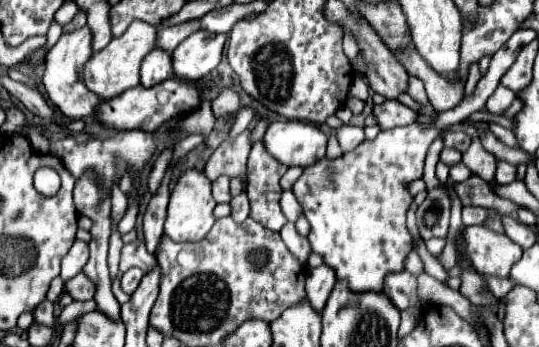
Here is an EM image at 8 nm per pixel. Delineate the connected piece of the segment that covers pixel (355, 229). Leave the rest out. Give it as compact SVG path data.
M412 122L402 128L392 128L380 132L374 140L364 140L354 150L342 154L340 158L328 160L326 156L312 166L306 166L302 176L292 186L294 196L298 198L308 222L310 222L310 246L312 252L324 258L324 264L336 270L338 280L348 280L354 292L382 292L384 276L388 272L402 272L404 258L412 250L412 236L406 228L406 210L412 202L408 194L408 182L422 178L424 158L428 146L434 138L440 136L440 130L434 126L424 126Z

